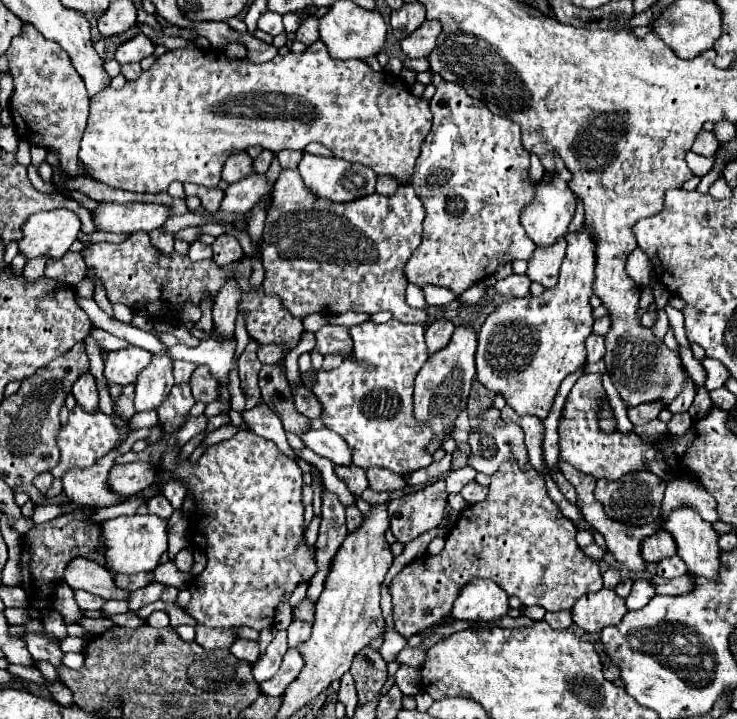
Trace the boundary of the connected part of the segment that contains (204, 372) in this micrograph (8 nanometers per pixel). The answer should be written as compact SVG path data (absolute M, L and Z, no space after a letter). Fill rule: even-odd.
M198 365L198 369L194 371L190 379L190 385L192 385L192 395L196 401L212 403L220 395L220 381L214 375L208 375L208 367L204 365Z

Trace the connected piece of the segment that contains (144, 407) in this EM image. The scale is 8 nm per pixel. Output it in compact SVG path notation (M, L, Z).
M152 355L152 361L144 371L140 371L136 379L136 411L150 411L158 409L168 391L174 385L172 377L174 361L170 355Z

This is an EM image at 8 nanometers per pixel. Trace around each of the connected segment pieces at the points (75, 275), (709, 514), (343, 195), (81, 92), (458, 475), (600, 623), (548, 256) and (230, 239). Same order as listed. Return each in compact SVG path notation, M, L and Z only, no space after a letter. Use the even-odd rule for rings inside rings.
M68 251L64 255L64 259L58 259L56 263L46 263L46 277L74 287L78 281L84 279L84 259L82 259L82 255Z
M672 479L666 485L662 515L680 507L682 503L688 507L694 507L700 513L700 517L704 517L710 523L720 521L716 511L716 501L696 479Z
M304 153L302 161L298 163L298 171L304 179L304 183L318 195L330 201L338 201L338 203L346 203L346 201L354 201L366 195L374 193L376 187L376 173L368 167L364 167L362 163L350 163L338 157L322 157L322 155L310 155Z
M24 25L22 35L12 41L6 57L14 79L10 113L18 139L40 145L48 151L58 151L60 165L68 167L68 171L76 171L76 177L82 177L84 171L80 171L80 163L76 163L76 151L86 127L90 99L84 81L68 59L68 53L58 43L46 41L34 27Z
M460 467L448 473L446 477L446 491L448 493L460 493L464 485L468 485L472 479L476 477L476 471L472 471L470 467Z
M602 589L576 599L570 613L572 621L586 633L600 633L604 627L620 623L626 607L624 599L620 599L612 589Z
M560 237L550 247L536 247L532 257L528 259L526 275L530 281L538 281L544 287L554 287L558 283L560 263L566 253L566 237Z
M234 235L216 237L216 241L212 243L212 249L214 249L214 261L218 265L230 265L230 263L240 261L244 257L242 247Z

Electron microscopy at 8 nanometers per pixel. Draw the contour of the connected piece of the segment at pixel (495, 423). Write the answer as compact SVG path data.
M488 407L482 413L482 431L468 437L468 465L478 473L496 473L500 463L504 463L504 459L510 459L512 455L518 455L520 465L528 461L522 429L516 423L500 427L500 421L500 411Z

